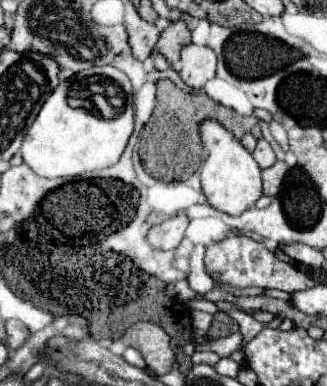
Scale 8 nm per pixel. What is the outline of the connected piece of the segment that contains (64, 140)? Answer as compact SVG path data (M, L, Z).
M101 66L97 68L97 74L107 74L107 80L117 84L121 88L125 106L117 110L117 116L111 120L101 118L99 114L93 114L85 108L71 108L67 94L71 88L71 80L63 80L51 96L45 100L39 116L35 118L33 126L25 134L25 140L21 144L21 154L25 164L43 178L64 178L68 182L73 180L90 180L93 170L93 180L97 180L98 173L101 178L101 169L109 169L121 158L127 140L133 132L133 106L131 106L131 86L127 76L113 68L113 66Z

